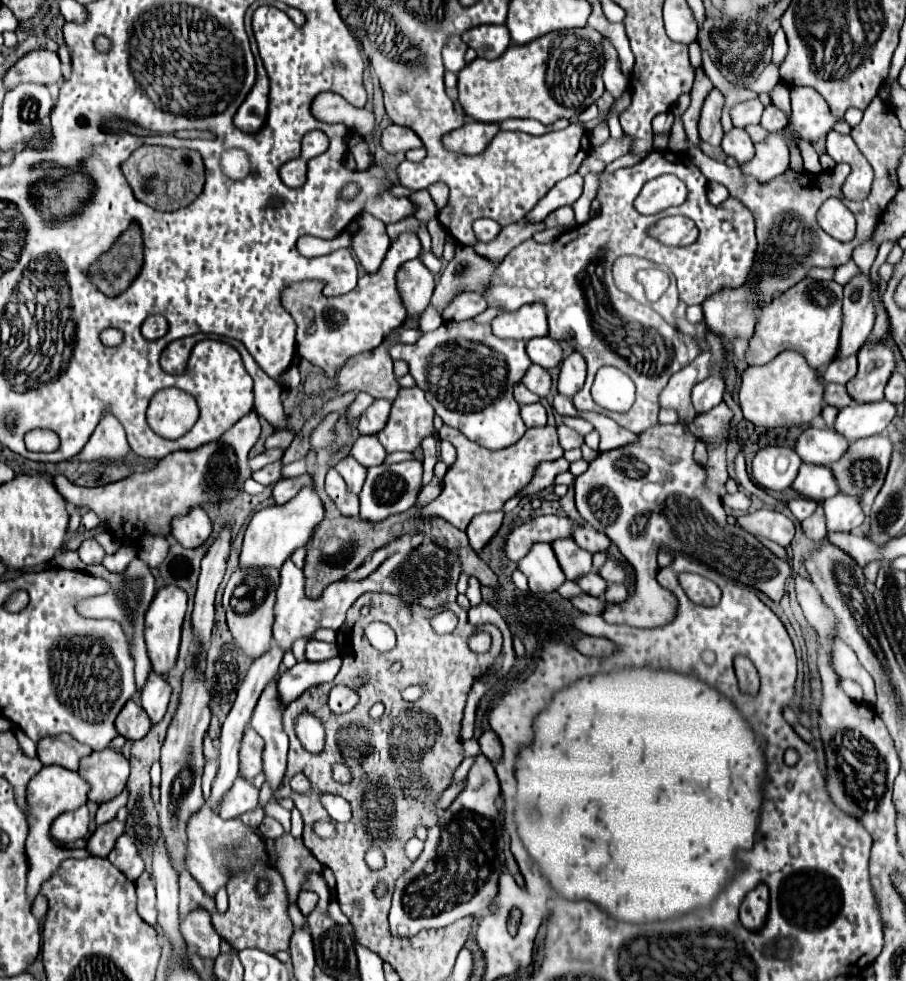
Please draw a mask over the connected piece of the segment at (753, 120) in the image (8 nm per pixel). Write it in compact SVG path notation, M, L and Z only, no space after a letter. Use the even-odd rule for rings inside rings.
M751 99L751 101L743 101L737 103L731 109L731 119L735 127L747 127L747 125L757 125L763 113L763 103L759 99Z

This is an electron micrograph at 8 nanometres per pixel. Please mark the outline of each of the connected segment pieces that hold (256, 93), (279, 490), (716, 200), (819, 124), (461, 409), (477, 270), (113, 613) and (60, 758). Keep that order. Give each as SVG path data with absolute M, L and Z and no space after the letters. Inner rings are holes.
M257 61L257 83L239 107L239 111L233 117L235 127L247 133L259 131L267 119L267 107L269 107L269 77L261 61Z
M301 475L301 477L293 477L293 479L281 479L279 483L275 483L273 487L273 499L275 499L275 505L285 505L287 501L291 501L299 489L303 485L311 483L311 475Z
M709 185L709 201L713 203L713 205L721 205L727 197L729 197L729 193L727 193L727 189L723 189L721 185Z
M791 87L791 121L783 131L789 147L797 145L797 137L805 139L813 145L817 139L821 139L829 131L833 131L835 123L839 123L839 121L843 121L843 119L835 119L835 115L831 115L827 101L815 89L811 89L811 87Z
M471 319L461 323L445 321L439 329L423 333L413 345L393 345L389 355L409 365L411 377L423 389L435 413L445 425L459 429L467 439L489 449L503 449L523 437L527 427L519 415L513 385L531 367L525 341L495 337L489 323L479 325Z
M457 245L455 257L449 261L447 269L443 271L443 275L435 285L431 305L439 313L443 313L443 307L447 307L447 303L451 303L455 295L461 295L463 291L483 293L495 267L497 265L475 255L473 247Z
M133 559L123 575L113 575L113 587L109 593L101 595L101 597L77 601L77 609L83 617L97 617L97 619L109 617L123 625L123 629L131 637L131 653L135 657L135 679L137 679L139 689L143 687L143 683L151 671L151 663L149 663L145 641L143 641L143 615L145 615L153 595L155 595L155 579L153 579L147 563L143 563L141 559Z
M55 735L43 737L37 743L37 757L43 765L61 765L65 769L77 771L79 759L89 755L91 747L71 739L71 735Z

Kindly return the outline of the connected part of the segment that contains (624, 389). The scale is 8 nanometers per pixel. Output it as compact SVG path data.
M601 367L591 387L597 405L609 411L626 412L635 401L635 385L623 371L615 367Z

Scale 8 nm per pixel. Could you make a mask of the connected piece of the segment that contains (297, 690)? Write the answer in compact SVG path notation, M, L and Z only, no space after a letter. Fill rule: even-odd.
M337 656L326 661L319 661L319 663L303 661L303 663L297 663L295 667L287 669L285 673L281 673L281 677L277 681L277 691L279 691L281 703L289 705L305 689L309 689L313 685L321 685L321 683L331 683L331 679L335 679L335 675L339 671L327 671L327 669L339 669L341 664L341 656Z

